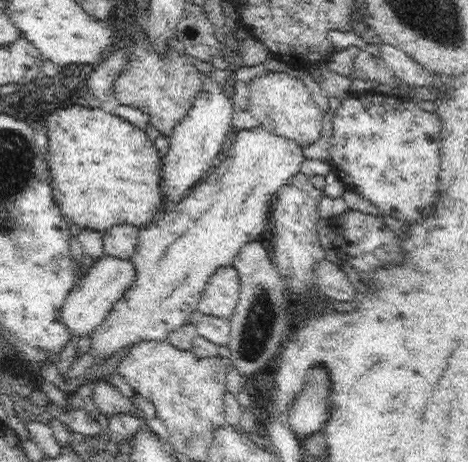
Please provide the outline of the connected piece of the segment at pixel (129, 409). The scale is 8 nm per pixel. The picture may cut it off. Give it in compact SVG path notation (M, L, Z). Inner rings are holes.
M96 381L94 384L94 396L89 401L90 407L94 408L94 402L96 401L96 408L109 417L115 414L131 416L131 418L137 419L137 422L141 424L142 431L149 432L154 437L156 436L154 432L151 432L151 428L147 426L146 415L135 405L132 398L123 396L111 383Z

